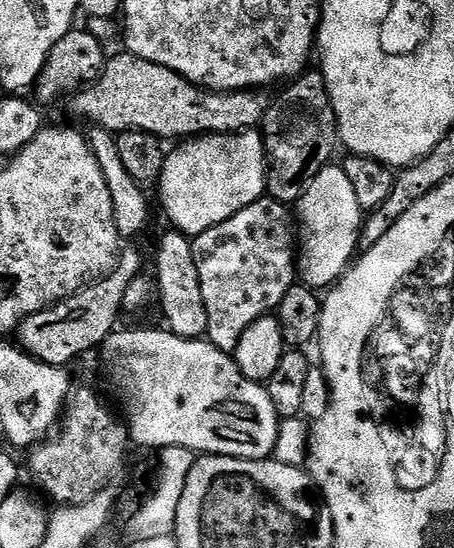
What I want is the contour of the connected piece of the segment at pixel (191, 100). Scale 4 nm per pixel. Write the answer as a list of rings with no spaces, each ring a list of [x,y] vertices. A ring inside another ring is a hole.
[[[121,53],[107,60],[104,72],[98,77],[96,83],[71,96],[72,111],[80,119],[89,119],[93,128],[104,133],[119,133],[122,131],[140,131],[157,140],[176,139],[187,141],[206,135],[241,135],[243,131],[259,128],[264,122],[264,114],[270,106],[267,94],[251,91],[210,91],[189,83],[180,75],[173,74],[165,67],[154,66],[153,63],[144,62],[136,56]]]

